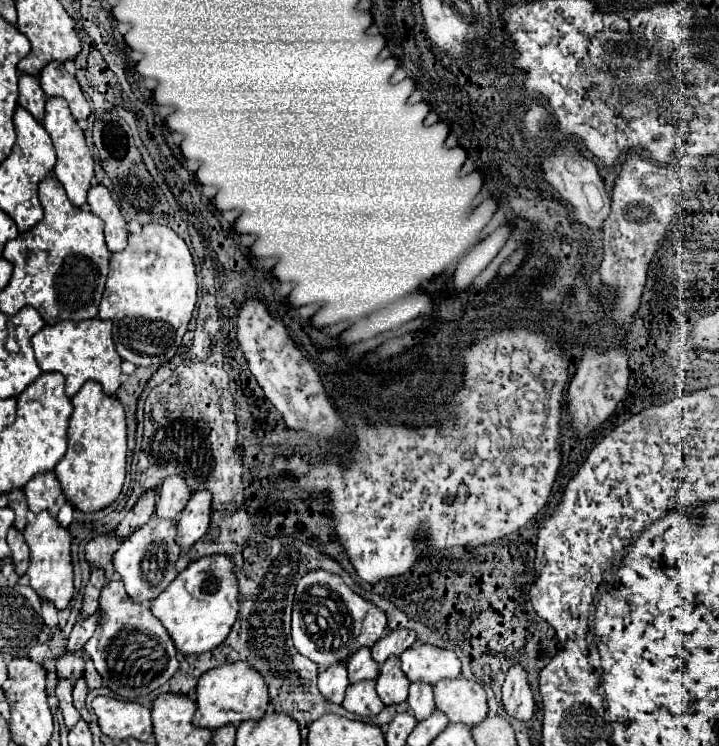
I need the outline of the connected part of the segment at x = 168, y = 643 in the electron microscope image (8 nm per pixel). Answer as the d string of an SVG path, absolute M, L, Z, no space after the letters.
M121 578L111 580L103 588L99 610L101 620L95 634L85 644L85 652L95 662L105 688L113 690L123 700L135 700L161 688L179 670L177 648L169 632L159 618L153 616L149 604L133 602L127 596Z

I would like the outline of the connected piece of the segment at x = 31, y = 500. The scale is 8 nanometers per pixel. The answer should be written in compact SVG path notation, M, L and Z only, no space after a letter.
M39 472L35 478L31 478L25 486L25 496L31 512L49 510L53 516L57 516L59 508L65 504L65 496L61 492L61 484L55 478L55 472Z

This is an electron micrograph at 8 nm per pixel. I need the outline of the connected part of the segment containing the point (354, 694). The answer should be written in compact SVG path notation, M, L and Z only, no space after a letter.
M359 680L357 684L349 684L349 688L345 692L343 706L349 712L357 714L357 716L373 716L373 714L379 714L383 710L383 702L381 702L381 698L375 692L375 680Z

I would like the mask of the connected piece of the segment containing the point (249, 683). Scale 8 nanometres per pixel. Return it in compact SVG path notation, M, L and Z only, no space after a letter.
M229 662L205 672L197 684L197 712L195 726L217 730L225 724L239 724L243 720L259 720L269 708L269 686L265 678L247 662Z

